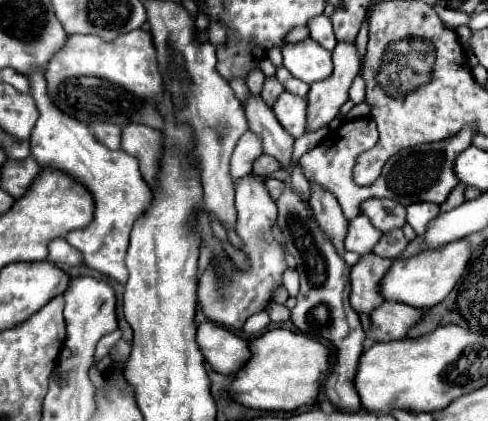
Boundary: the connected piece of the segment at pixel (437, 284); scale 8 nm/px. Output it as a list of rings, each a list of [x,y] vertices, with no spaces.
[[[460,239],[448,245],[442,245],[438,249],[432,251],[422,251],[414,257],[406,257],[406,259],[396,259],[392,263],[392,267],[388,269],[386,277],[380,281],[380,295],[386,301],[400,301],[406,305],[412,305],[416,309],[424,309],[424,307],[434,307],[436,303],[440,303],[442,299],[446,299],[446,295],[452,291],[454,283],[458,281],[458,277],[462,275],[462,267],[466,267],[468,259],[470,259],[470,243]]]

